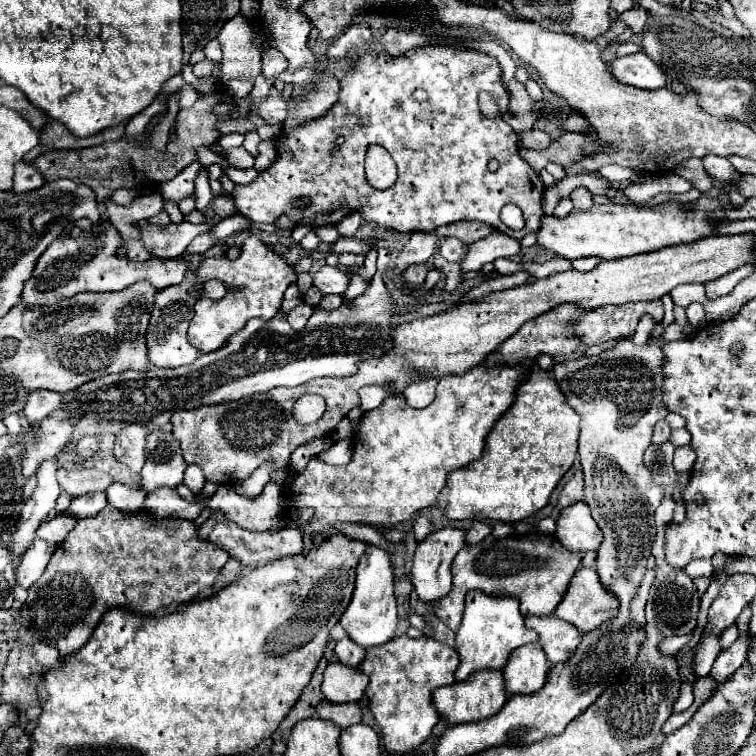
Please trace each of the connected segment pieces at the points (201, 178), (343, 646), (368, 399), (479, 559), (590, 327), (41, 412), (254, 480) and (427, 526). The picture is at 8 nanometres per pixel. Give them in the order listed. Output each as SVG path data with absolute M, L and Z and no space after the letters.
M202 167L196 177L196 209L204 209L212 197L214 195L208 183L208 167Z
M344 637L342 641L338 641L334 651L336 651L338 661L342 661L344 665L350 665L350 667L358 667L362 663L362 657L366 655L366 649L362 649L360 645L354 645L354 641L350 641L350 637Z
M365 386L359 390L360 396L360 409L363 413L372 411L379 407L386 396L391 395L390 392L386 392L383 387L380 386Z
M528 533L510 535L506 539L494 539L488 535L478 545L466 545L452 563L454 585L452 591L434 603L434 613L454 633L458 631L458 609L464 609L464 597L472 589L480 589L488 595L514 595L520 599L522 615L552 615L562 601L574 573L580 569L584 553L568 551L554 535Z
M661 299L646 302L608 305L592 311L584 311L572 325L574 335L582 345L602 345L608 341L632 337L642 315L650 315L654 323L662 321L664 307Z
M40 389L40 391L30 393L24 413L26 413L28 421L42 421L52 409L58 409L58 407L62 407L60 393Z
M262 465L252 477L248 477L246 481L238 483L234 489L238 495L244 495L244 497L256 497L260 495L260 491L264 489L264 485L270 481L270 473L276 471L276 467L272 465Z
M416 517L416 521L414 521L414 537L416 537L416 541L424 541L430 531L432 531L432 523L426 517Z

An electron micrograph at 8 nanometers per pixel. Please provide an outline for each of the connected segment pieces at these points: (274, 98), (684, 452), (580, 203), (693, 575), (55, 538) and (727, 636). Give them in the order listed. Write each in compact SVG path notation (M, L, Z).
M270 95L266 99L262 99L258 105L256 105L256 113L258 117L264 121L264 123L278 123L278 121L284 121L286 119L286 101L280 97L280 95Z
M678 447L674 455L674 467L676 471L690 471L696 461L696 453L692 447Z
M574 189L574 193L570 193L570 199L574 203L576 209L590 209L594 203L592 203L592 193L588 189Z
M696 559L696 561L690 561L690 565L684 569L686 575L690 579L698 579L698 577L712 577L714 575L714 567L710 561L704 561L704 559Z
M58 515L58 517L42 523L36 531L36 537L60 545L66 539L66 533L70 533L70 529L74 529L74 525L76 525L74 515Z
M736 624L731 625L727 629L725 629L721 634L722 649L725 650L728 647L730 647L730 645L732 645L732 643L736 641L738 637L739 637L739 631Z

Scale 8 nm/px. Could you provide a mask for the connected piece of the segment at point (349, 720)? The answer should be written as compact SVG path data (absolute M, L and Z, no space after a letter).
M322 703L322 705L318 705L316 715L320 719L328 719L328 721L336 723L338 727L350 727L350 725L362 721L362 709L358 703L344 703L344 705Z

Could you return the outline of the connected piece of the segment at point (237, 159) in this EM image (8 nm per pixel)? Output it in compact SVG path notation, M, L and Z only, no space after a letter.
M232 147L232 149L228 149L226 151L226 159L230 161L230 165L232 167L238 167L238 169L248 169L248 167L254 167L254 157L244 149L244 147Z

